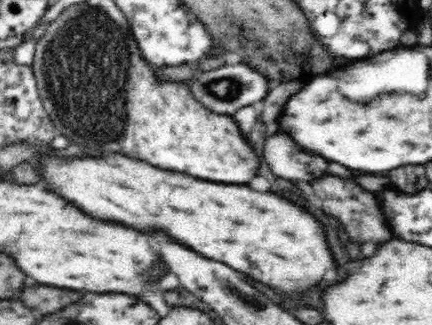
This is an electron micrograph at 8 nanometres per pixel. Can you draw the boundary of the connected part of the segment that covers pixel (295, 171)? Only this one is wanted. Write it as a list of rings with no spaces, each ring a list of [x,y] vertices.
[[[276,133],[266,139],[264,159],[268,161],[274,175],[288,181],[316,181],[328,175],[328,161],[322,157],[310,157],[310,153],[302,153],[286,133]]]

